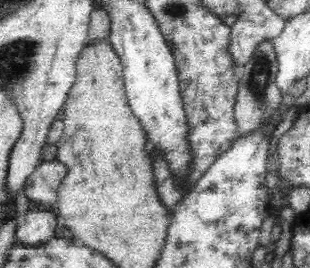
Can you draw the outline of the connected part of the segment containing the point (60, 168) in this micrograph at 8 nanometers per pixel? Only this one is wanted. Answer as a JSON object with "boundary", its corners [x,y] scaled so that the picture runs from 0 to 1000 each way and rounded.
{"boundary":[[[142,601],[84,672],[77,731],[123,769],[181,761],[184,709],[213,646],[216,627],[194,601]]]}

